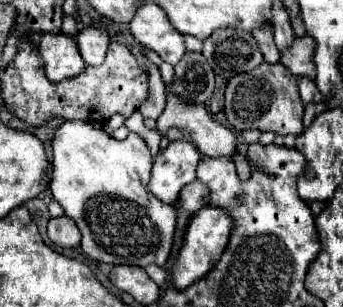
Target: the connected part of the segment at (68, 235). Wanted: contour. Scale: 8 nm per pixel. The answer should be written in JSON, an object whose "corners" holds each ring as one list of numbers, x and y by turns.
{"corners":[[65,215,49,221,47,235,59,247,73,249,73,247,79,247,79,243,81,243,81,233,79,233,77,225,69,217,65,217]]}

